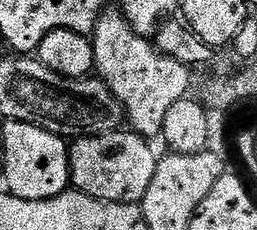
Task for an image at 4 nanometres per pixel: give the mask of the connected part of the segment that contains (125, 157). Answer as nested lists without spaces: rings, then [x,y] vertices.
[[[132,129],[80,136],[69,147],[70,184],[78,194],[105,202],[140,204],[151,186],[151,177],[155,177],[159,155],[153,152],[153,146]]]

